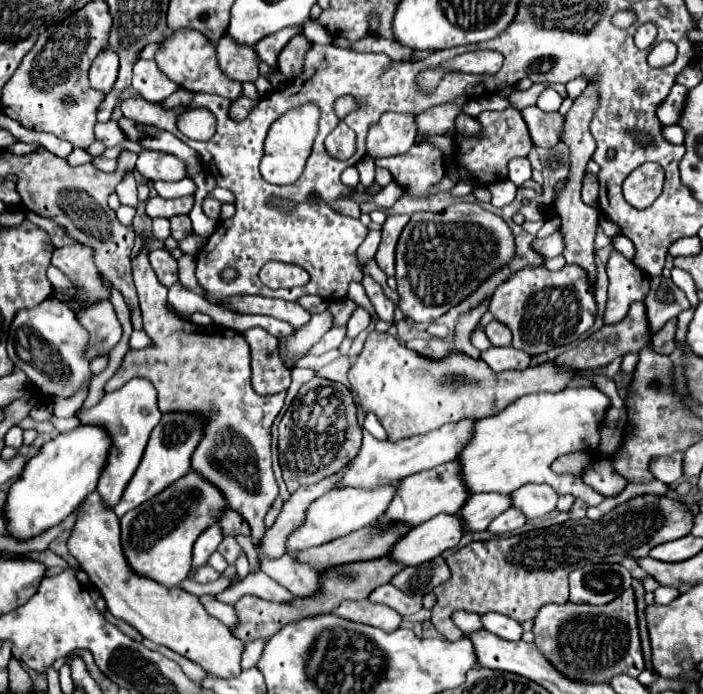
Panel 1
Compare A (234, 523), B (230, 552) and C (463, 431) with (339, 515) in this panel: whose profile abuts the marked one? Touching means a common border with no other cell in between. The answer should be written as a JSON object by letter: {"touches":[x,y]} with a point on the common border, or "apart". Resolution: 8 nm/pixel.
{"A":"apart","B":"apart","C":{"touches":[366,487]}}

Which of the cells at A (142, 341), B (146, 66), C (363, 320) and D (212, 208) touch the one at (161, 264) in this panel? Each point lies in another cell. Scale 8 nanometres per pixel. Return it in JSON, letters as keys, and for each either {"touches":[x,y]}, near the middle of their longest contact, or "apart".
{"A":"apart","B":"apart","C":"apart","D":"apart"}

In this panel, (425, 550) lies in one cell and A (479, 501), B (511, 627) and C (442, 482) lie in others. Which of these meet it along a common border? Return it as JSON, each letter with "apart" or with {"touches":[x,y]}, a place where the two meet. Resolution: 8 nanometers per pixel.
{"A":{"touches":[463,522]},"B":"apart","C":{"touches":[433,517]}}

